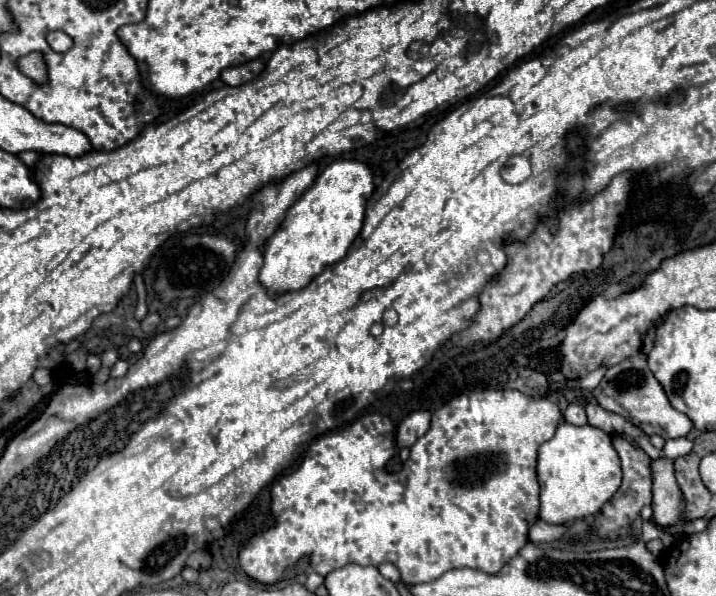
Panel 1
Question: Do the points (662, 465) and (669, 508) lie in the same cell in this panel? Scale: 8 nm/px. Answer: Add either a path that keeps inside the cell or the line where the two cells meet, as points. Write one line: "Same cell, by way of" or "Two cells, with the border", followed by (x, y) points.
Same cell, by way of (672, 503)

